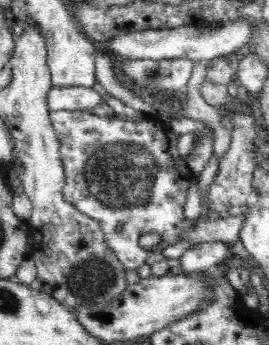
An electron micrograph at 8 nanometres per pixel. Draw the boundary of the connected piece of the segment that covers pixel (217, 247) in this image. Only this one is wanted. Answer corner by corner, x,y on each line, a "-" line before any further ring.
206,242
196,245
180,257
178,264
182,273
192,275
211,271
218,264
228,260
231,251
223,242

